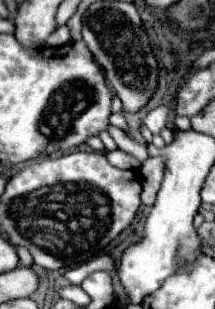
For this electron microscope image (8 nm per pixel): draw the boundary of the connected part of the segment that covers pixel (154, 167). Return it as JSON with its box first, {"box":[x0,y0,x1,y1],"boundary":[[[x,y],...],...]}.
{"box":[140,157,164,207],"boundary":[[[150,157],[142,167],[140,167],[140,175],[142,175],[142,203],[146,207],[152,207],[156,201],[156,193],[160,189],[162,183],[162,171],[164,171],[164,163],[160,157]]]}

